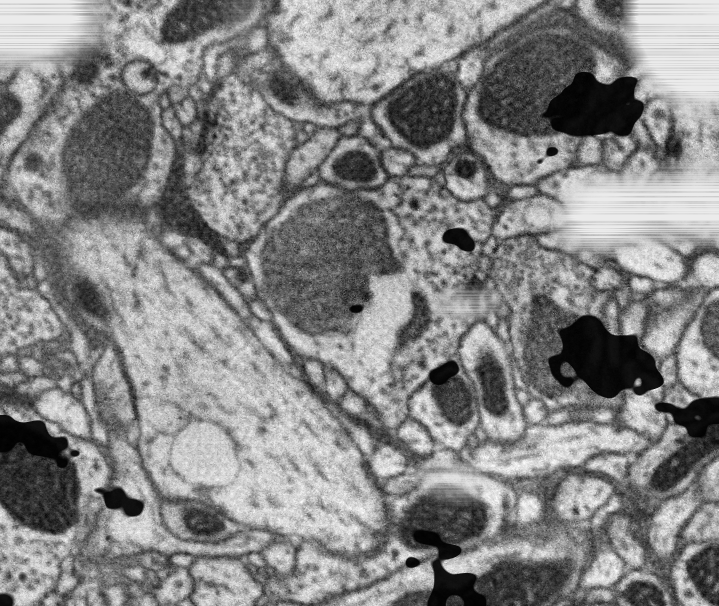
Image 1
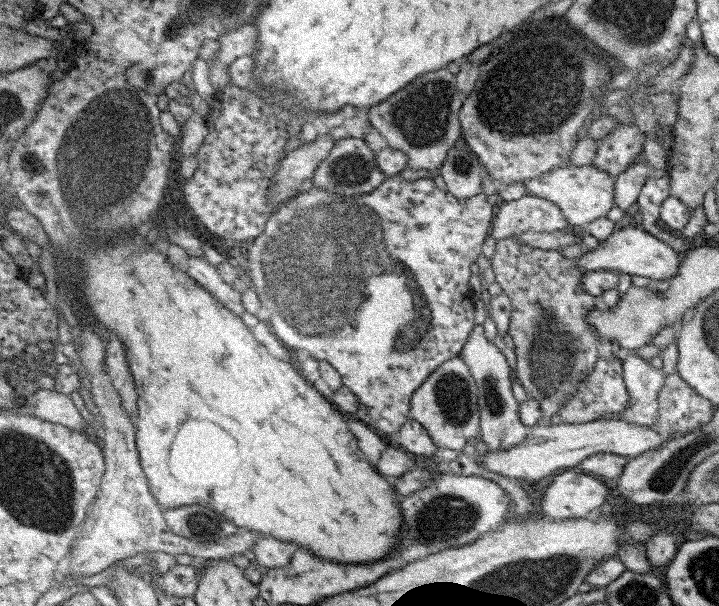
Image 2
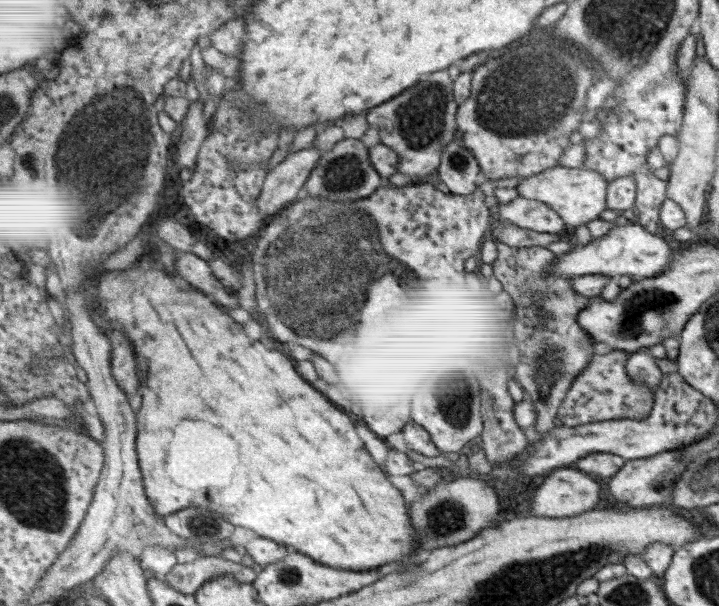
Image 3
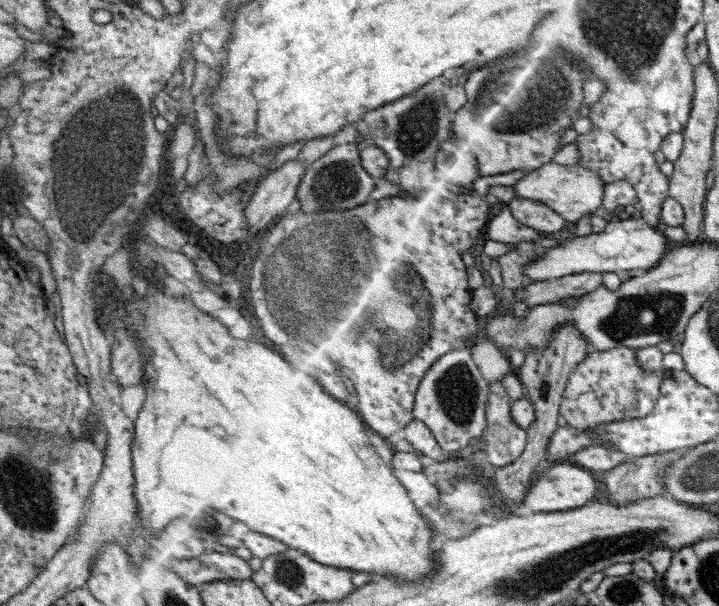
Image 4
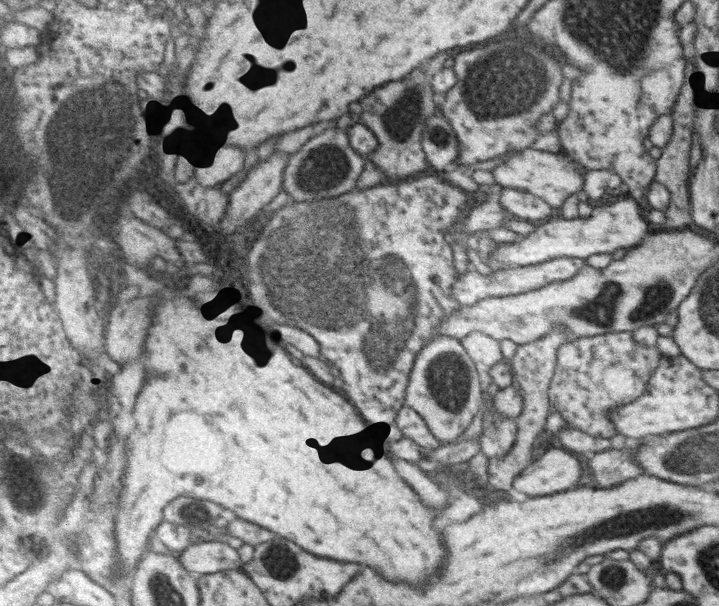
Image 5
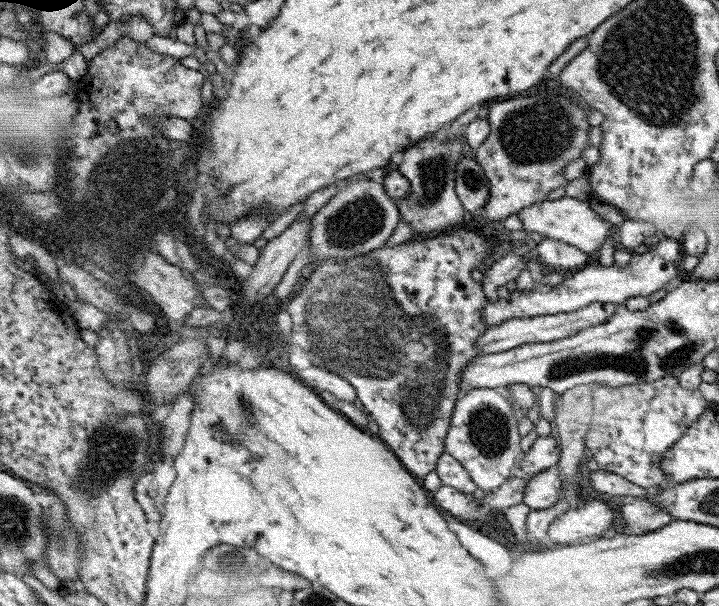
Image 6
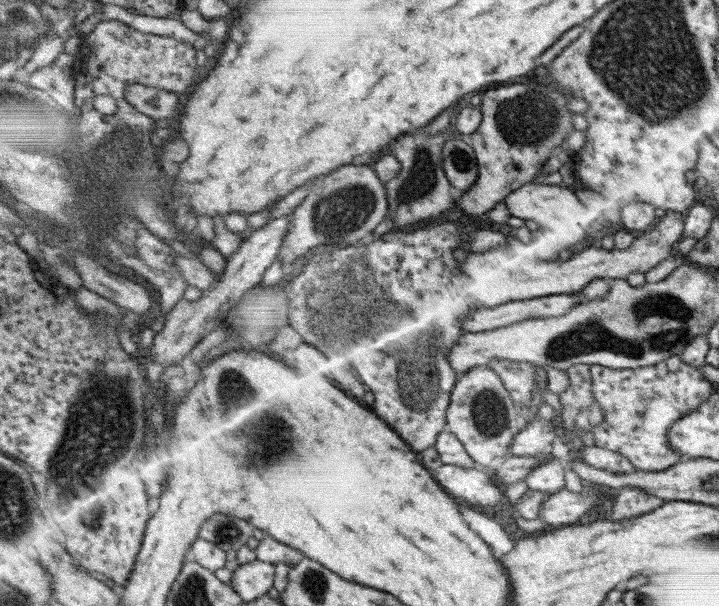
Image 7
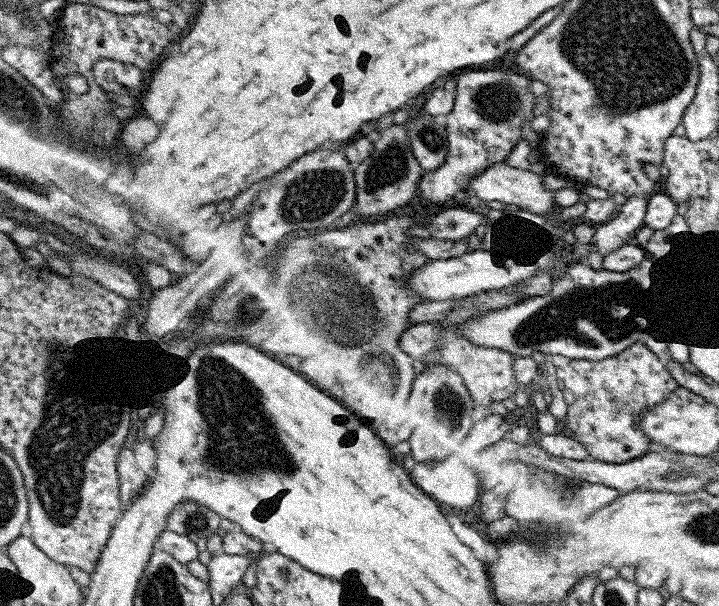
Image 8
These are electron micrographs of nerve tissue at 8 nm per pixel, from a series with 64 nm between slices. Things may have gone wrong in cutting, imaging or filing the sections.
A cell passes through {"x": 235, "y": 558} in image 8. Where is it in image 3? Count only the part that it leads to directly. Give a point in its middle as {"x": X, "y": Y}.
{"x": 189, "y": 578}

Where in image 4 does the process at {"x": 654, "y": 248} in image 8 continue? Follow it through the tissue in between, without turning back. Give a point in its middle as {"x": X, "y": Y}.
{"x": 687, "y": 185}

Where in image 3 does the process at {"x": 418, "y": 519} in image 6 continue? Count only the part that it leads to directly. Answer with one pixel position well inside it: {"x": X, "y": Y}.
{"x": 226, "y": 425}

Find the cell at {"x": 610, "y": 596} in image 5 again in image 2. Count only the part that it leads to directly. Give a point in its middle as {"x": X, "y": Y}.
{"x": 642, "y": 600}

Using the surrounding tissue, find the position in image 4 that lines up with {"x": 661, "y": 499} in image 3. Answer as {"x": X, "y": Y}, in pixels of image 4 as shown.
{"x": 664, "y": 495}

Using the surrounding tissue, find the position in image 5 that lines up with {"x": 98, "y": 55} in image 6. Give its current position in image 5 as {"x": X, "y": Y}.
{"x": 61, "y": 5}

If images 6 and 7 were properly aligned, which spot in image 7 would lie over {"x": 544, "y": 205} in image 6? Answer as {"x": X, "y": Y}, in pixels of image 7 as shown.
{"x": 537, "y": 190}

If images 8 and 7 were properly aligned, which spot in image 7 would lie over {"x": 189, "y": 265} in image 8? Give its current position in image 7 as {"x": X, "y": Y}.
{"x": 206, "y": 278}

